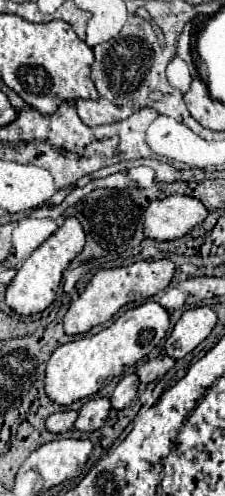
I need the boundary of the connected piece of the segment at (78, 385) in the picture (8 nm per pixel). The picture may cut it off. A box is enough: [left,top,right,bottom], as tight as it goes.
[45,301,169,405]

